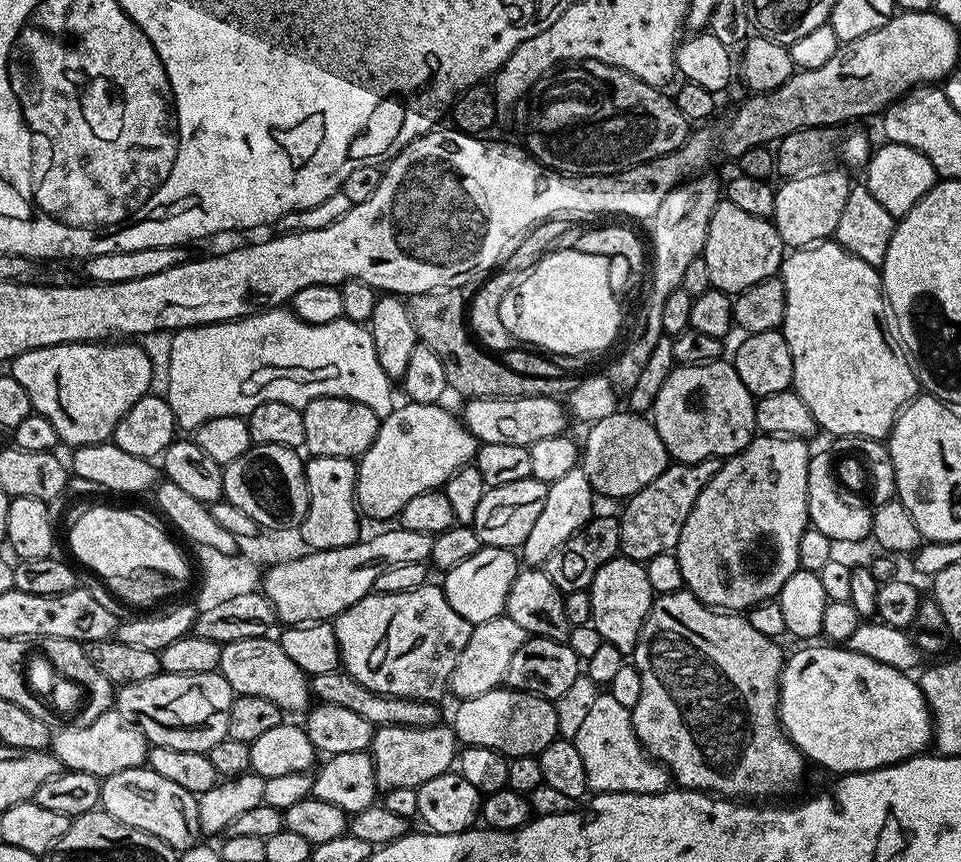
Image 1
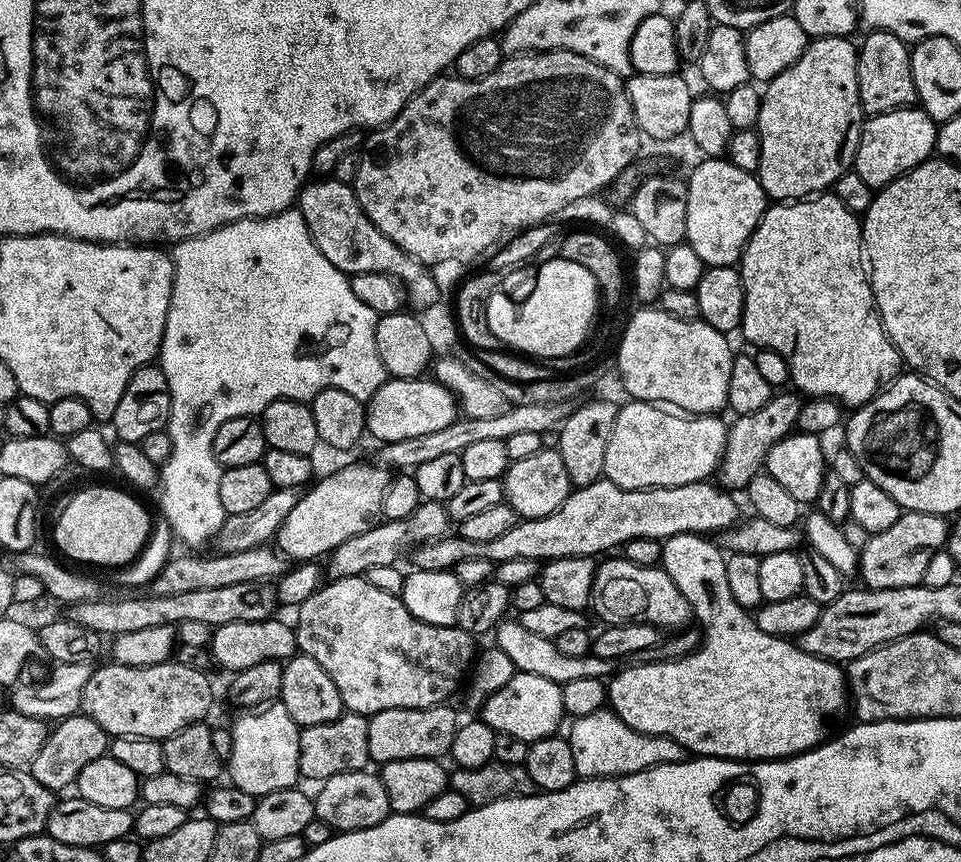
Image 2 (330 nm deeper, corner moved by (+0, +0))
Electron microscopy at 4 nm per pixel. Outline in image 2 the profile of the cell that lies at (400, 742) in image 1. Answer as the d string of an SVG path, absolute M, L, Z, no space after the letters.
M447 703L432 708L391 708L368 717L366 746L369 761L377 765L398 762L398 758L430 758L435 760L451 753L458 727L456 712Z

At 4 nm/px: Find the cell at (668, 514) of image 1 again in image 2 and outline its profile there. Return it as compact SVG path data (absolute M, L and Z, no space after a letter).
M780 390L772 395L770 402L766 402L766 406L762 406L762 410L754 414L736 416L734 422L731 421L726 438L726 450L720 459L719 487L725 490L747 489L749 482L764 468L764 459L775 444L797 431L803 405L801 393L795 390Z

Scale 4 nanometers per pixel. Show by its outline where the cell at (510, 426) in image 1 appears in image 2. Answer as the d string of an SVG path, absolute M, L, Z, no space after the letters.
M417 378L415 380L387 379L384 385L368 399L364 405L364 426L369 437L373 436L380 444L402 442L402 438L414 438L421 434L431 434L450 426L450 422L458 419L458 401L446 386L442 386L434 378Z

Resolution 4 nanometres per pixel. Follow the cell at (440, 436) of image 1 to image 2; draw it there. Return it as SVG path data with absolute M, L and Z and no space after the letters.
M371 463L348 464L345 468L322 477L320 481L317 479L297 499L294 510L290 510L286 522L282 522L274 537L275 547L279 548L289 561L319 561L338 546L342 546L346 538L354 538L354 534L362 534L362 530L370 530L381 523L384 515L382 498L386 498L390 472L379 463Z

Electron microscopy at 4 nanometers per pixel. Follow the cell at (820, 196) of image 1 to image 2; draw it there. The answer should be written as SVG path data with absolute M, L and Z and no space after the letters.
M818 36L809 43L807 50L802 54L802 58L798 58L798 62L794 62L794 66L790 66L786 70L782 70L782 74L778 74L778 78L767 81L766 87L763 89L760 101L762 102L762 110L758 110L758 122L756 123L756 133L760 136L762 142L762 162L760 163L760 185L762 190L767 194L769 201L772 202L791 202L793 200L802 200L811 198L817 194L824 194L831 189L833 184L838 182L838 178L842 178L842 174L846 174L856 163L856 151L858 150L858 138L860 131L866 119L864 107L860 104L860 95L858 94L858 48L855 43L846 36Z

